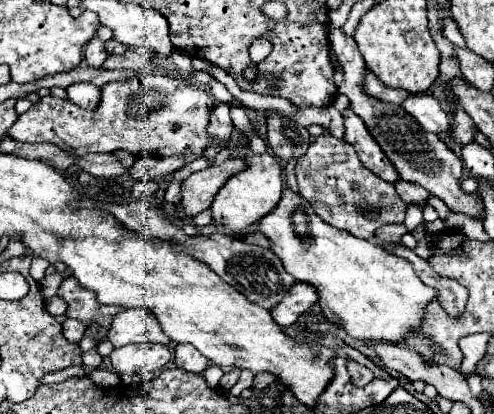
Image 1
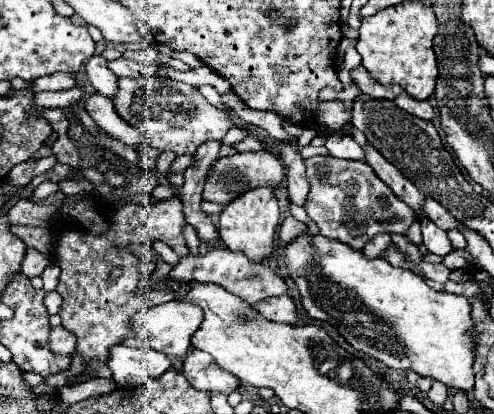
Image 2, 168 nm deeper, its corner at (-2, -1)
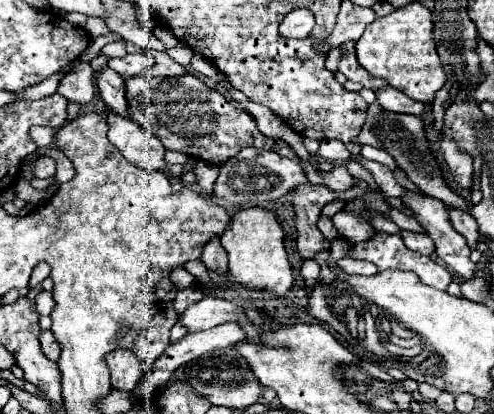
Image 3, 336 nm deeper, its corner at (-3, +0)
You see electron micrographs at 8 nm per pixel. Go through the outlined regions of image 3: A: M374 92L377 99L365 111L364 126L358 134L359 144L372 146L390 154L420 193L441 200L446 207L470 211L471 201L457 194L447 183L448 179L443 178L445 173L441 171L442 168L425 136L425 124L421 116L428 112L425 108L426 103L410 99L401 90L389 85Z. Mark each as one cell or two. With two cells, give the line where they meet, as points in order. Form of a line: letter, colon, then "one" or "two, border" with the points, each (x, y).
A: two, border (375, 101), (389, 112), (411, 113), (420, 116)

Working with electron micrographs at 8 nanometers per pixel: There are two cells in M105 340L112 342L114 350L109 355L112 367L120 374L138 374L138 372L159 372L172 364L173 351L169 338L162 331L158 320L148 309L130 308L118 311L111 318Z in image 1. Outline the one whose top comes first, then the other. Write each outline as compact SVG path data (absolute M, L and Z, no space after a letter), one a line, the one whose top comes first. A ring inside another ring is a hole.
M139 308L118 311L111 318L105 340L112 342L115 349L132 343L170 344L150 310Z
M132 343L112 350L109 355L112 367L120 374L138 374L138 372L159 372L172 364L172 344Z

